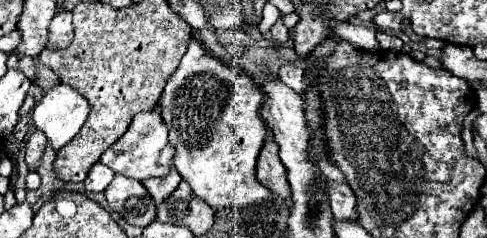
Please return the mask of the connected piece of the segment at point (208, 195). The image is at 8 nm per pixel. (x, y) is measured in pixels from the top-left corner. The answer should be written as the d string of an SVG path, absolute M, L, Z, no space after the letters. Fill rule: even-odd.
M190 38L188 50L182 56L176 72L168 78L166 88L160 96L162 122L168 126L168 144L174 148L174 164L180 176L190 184L192 192L210 204L214 210L220 208L246 208L262 202L270 196L270 190L256 180L256 160L264 146L268 126L260 116L264 104L262 88L240 68L224 64L222 60L208 54L196 38Z

